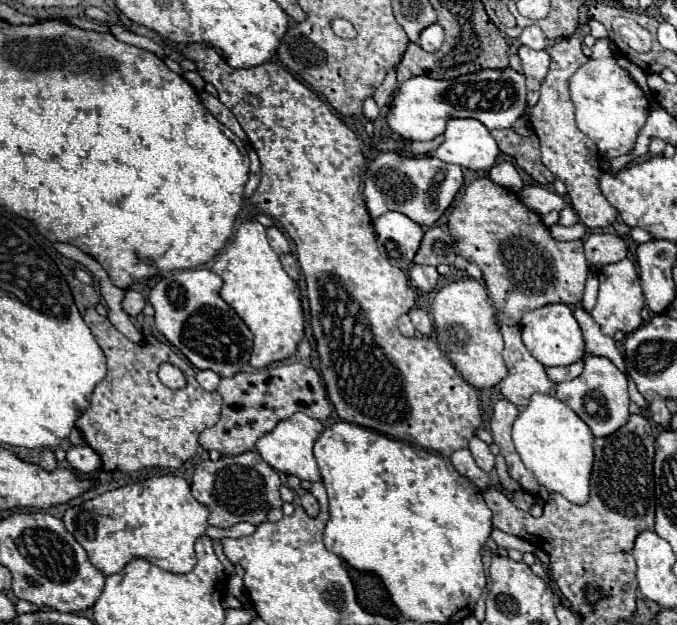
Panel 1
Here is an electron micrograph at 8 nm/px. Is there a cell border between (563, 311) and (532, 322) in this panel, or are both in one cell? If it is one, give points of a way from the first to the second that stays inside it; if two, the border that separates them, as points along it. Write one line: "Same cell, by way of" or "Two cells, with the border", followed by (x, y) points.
Same cell, by way of (562, 321)

